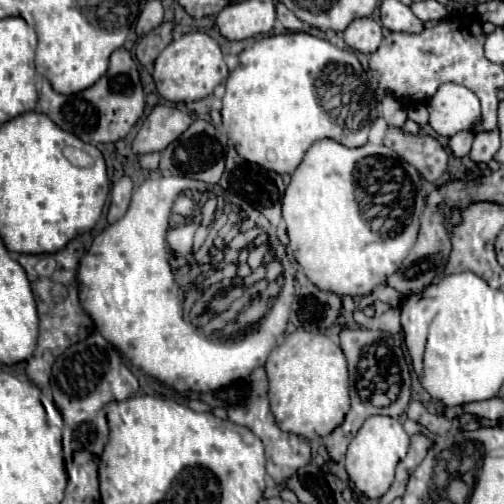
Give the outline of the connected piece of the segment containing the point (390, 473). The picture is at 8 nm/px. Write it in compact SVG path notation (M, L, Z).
M391 416L367 418L347 448L345 470L353 486L359 492L363 492L367 498L381 498L393 482L397 462L405 458L409 450L409 442L411 442L409 434L403 430L403 424L399 422L399 418L391 418Z

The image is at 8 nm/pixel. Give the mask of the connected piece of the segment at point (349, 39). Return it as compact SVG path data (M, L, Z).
M371 18L353 20L353 24L349 24L349 28L345 30L345 44L363 54L377 52L381 40L383 40L383 28Z

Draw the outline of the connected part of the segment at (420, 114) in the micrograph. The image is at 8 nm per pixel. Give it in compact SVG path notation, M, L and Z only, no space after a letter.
M417 106L417 108L409 108L407 112L408 118L414 122L419 122L419 126L425 126L429 121L429 113L425 110L425 106Z

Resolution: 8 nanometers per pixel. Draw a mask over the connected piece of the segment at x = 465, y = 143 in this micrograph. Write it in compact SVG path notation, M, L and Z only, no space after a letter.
M459 132L457 136L453 136L449 140L449 150L453 152L455 158L465 158L471 150L471 142L473 142L473 132Z

